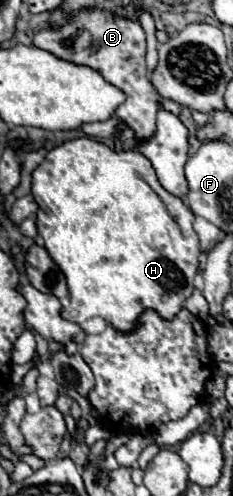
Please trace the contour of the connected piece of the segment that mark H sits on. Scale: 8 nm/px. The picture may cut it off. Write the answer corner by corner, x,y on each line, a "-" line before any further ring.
73,138
49,150
43,164
33,170
31,192
39,204
37,230
45,240
47,252
63,270
71,294
67,312
61,312
65,320
81,324
91,316
101,316
117,330
129,332
135,328
137,316
143,310
151,308
161,318
173,318
191,296
201,256
201,246
193,230
193,212
181,198
169,194
157,182
157,176
145,178
145,182
139,172
149,168
151,162
141,152
117,152
95,138

